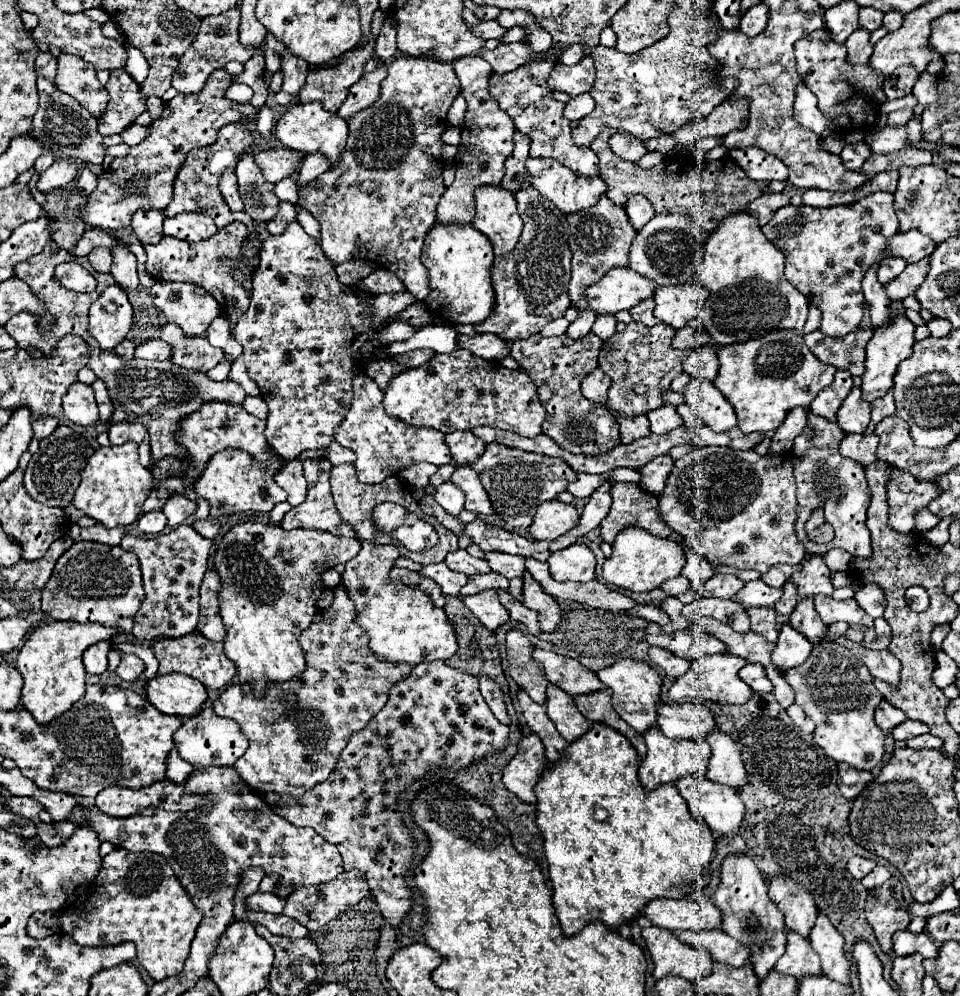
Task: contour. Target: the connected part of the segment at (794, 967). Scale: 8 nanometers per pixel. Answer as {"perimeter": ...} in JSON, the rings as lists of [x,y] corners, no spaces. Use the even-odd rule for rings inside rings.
{"perimeter":[[[786,930],[786,952],[776,962],[776,970],[782,974],[790,974],[796,978],[802,978],[806,974],[820,974],[820,958],[810,946],[810,942],[800,936],[798,932]]]}

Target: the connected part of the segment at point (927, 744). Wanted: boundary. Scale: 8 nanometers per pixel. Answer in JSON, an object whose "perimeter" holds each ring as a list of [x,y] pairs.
{"perimeter":[[[922,734],[922,736],[916,736],[916,738],[908,740],[908,746],[916,748],[916,750],[918,748],[934,748],[934,750],[938,750],[938,748],[942,748],[942,740],[932,736],[932,734]]]}

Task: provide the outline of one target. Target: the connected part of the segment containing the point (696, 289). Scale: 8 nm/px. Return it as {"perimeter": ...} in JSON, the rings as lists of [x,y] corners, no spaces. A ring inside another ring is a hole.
{"perimeter":[[[698,282],[678,284],[674,288],[658,286],[652,298],[656,302],[654,316],[674,330],[680,330],[700,314],[700,308],[708,298],[708,290]]]}

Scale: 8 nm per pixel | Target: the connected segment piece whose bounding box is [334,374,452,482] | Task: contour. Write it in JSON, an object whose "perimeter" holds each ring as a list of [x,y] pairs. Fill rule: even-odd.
{"perimeter":[[[358,374],[354,378],[354,398],[352,406],[346,412],[342,426],[336,430],[336,442],[350,448],[358,458],[354,462],[356,474],[360,482],[382,482],[388,476],[394,476],[408,464],[430,462],[434,466],[450,464],[452,456],[448,446],[444,444],[444,434],[434,428],[412,428],[410,424],[402,424],[394,416],[388,416],[382,404],[382,390],[366,376]]]}

